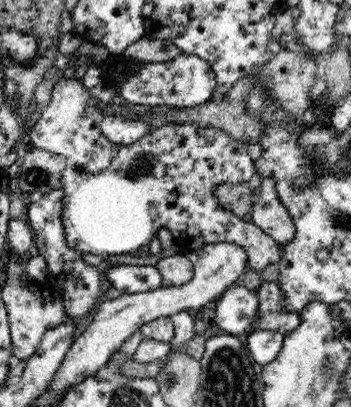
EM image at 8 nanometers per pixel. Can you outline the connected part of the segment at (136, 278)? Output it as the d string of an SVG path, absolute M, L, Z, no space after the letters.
M117 264L104 272L108 285L124 294L154 291L163 286L162 274L154 266Z

